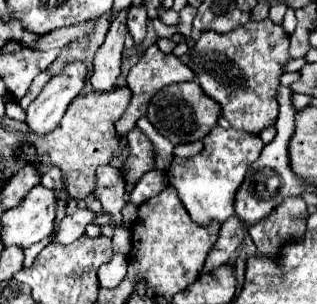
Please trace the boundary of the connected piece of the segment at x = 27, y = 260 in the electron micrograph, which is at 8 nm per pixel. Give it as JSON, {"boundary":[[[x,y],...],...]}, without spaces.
{"boundary":[[[55,227],[55,230],[46,238],[42,239],[42,241],[35,243],[31,247],[27,248],[24,250],[24,262],[23,262],[23,267],[30,267],[32,265],[34,259],[37,257],[38,253],[46,247],[49,243],[52,242],[54,239],[54,235],[56,235],[56,231],[58,231],[58,227]]]}

